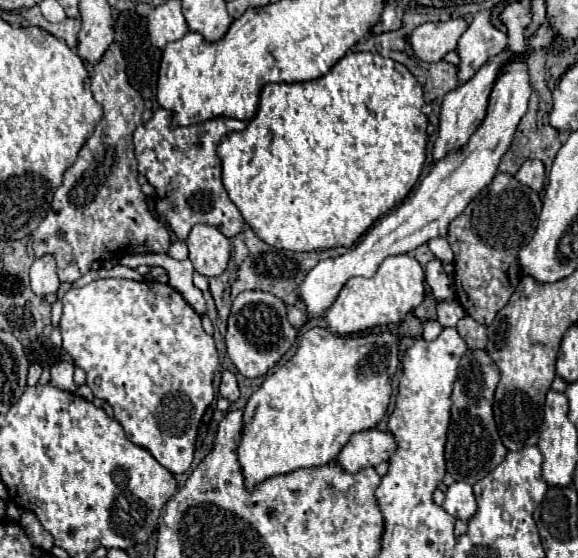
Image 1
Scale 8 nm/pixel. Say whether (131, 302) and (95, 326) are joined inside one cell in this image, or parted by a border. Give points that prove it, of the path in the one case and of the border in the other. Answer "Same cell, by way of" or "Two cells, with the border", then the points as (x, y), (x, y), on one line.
Same cell, by way of (109, 308)

